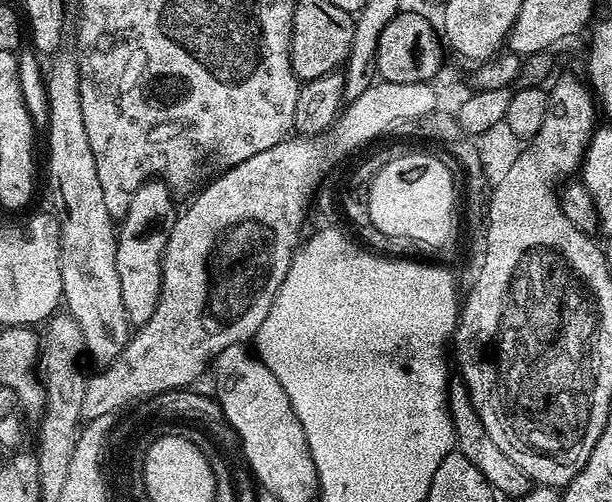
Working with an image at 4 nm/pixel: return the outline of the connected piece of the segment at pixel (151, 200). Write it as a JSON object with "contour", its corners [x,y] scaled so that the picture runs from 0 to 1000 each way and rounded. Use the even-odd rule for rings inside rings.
{"contour":[[[255,353],[242,357],[217,384],[217,400],[211,400],[211,416],[201,426],[191,444],[188,486],[191,504],[191,554],[198,558],[198,594],[204,600],[204,624],[211,631],[216,653],[235,651],[250,631],[250,616],[257,616],[257,600],[263,592],[263,568],[266,566],[266,506],[273,486],[273,466],[283,456],[289,434],[289,410],[283,398],[283,382],[265,357]]]}

